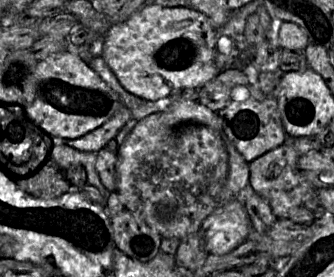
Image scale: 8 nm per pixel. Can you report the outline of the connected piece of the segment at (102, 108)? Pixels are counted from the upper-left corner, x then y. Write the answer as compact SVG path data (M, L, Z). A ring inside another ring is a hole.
M61 51L38 61L34 72L25 82L23 105L31 119L47 135L65 139L81 137L108 121L117 110L125 106L119 95L84 60L70 51Z

